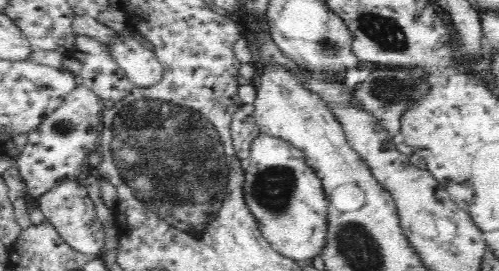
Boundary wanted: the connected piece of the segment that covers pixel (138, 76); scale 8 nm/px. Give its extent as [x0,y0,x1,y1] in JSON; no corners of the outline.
[109,28,163,88]

